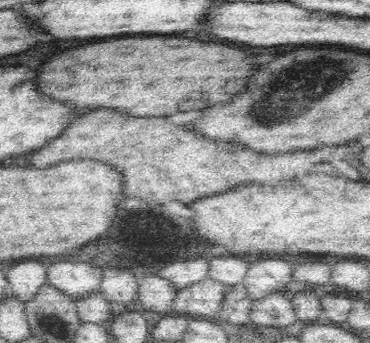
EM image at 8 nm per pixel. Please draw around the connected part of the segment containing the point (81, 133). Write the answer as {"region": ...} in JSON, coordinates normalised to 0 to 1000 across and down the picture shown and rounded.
{"region":[[[262,321],[165,385],[127,426],[103,431],[89,455],[62,472],[73,484],[143,484],[176,466],[246,461],[305,478],[338,513],[338,566],[408,583],[419,595],[446,595],[462,583],[527,589],[554,571],[581,571],[614,548],[641,548],[657,536],[749,536],[781,525],[803,507],[846,507],[862,484],[841,437],[803,437],[776,449],[700,449],[678,443],[630,414],[592,414],[543,397],[532,379],[468,362],[457,344],[370,344],[316,321]]]}

